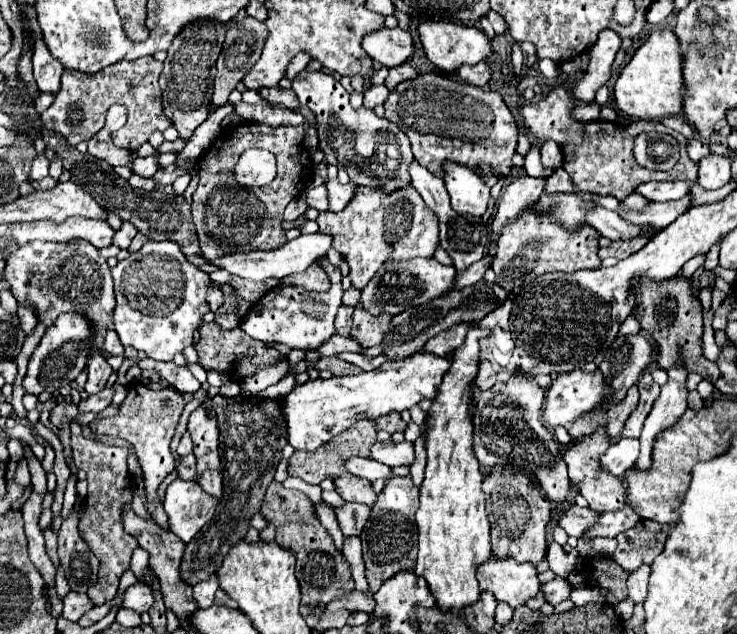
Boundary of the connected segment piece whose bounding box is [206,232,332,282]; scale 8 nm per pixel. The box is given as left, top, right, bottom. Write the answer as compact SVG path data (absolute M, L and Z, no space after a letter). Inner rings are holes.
M316 232L316 234L302 234L300 238L290 240L284 248L278 248L278 250L270 250L270 252L260 252L260 250L236 252L232 256L222 256L222 258L214 258L214 260L206 258L206 262L214 264L218 268L224 268L224 270L228 270L234 276L240 276L240 278L246 278L246 280L254 280L254 282L264 282L268 278L282 280L288 274L304 272L312 262L316 262L320 256L324 256L330 246L332 246L332 238L326 236L326 234Z

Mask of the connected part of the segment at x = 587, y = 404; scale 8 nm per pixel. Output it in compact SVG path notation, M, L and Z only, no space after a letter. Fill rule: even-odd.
M572 370L572 372L564 372L558 374L558 378L552 382L552 386L546 390L546 400L544 400L544 426L554 430L558 426L570 428L572 420L576 420L580 414L596 408L598 404L602 404L606 398L610 396L610 388L606 382L602 382L602 374L596 370L592 374L586 374L582 370Z

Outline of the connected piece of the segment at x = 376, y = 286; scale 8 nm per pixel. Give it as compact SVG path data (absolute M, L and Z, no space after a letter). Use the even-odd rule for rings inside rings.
M412 258L412 260L390 260L384 262L378 268L378 276L370 280L362 290L360 290L360 302L358 306L364 306L372 314L400 314L408 308L420 306L436 296L446 294L452 288L456 276L454 266L444 266L436 262L434 258ZM376 298L388 298L388 300L376 300Z

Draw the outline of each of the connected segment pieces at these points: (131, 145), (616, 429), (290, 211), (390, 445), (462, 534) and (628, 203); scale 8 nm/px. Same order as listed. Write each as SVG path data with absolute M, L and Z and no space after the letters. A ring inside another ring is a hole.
M152 56L132 62L118 62L96 74L64 70L60 92L54 98L52 106L42 112L42 124L46 130L62 134L70 146L76 146L82 140L90 140L104 128L106 110L112 104L124 104L128 108L128 122L122 130L112 134L112 142L120 148L136 152L140 144L148 142L152 132L164 132L168 126L172 126L172 122L162 112L162 90L158 86L160 70L162 62L154 60Z
M638 384L628 388L626 398L608 410L608 436L612 438L612 442L618 442L618 434L624 428L624 422L628 420L636 404L638 404Z
M298 196L298 198L294 198L288 206L286 206L286 212L284 212L284 220L296 220L298 216L302 216L304 212L306 212L306 202L304 202L304 198L302 196Z
M376 442L370 448L370 458L380 462L380 464L388 464L390 468L396 466L410 466L414 462L414 446L410 442Z
M470 322L470 330L464 338L464 344L452 350L450 354L450 368L444 374L444 380L438 388L436 400L432 400L430 410L426 412L424 430L426 430L426 452L428 452L428 464L426 464L426 478L420 486L420 508L416 512L416 528L418 528L418 558L414 572L422 578L426 578L432 594L436 596L436 604L442 612L452 612L452 616L458 616L460 608L478 602L480 600L480 588L476 580L476 566L486 562L492 556L490 548L490 524L488 514L484 508L484 492L482 492L482 470L480 464L472 452L472 414L470 406L474 400L472 384L478 376L478 342L486 338L490 332L480 328L478 322Z
M632 194L632 196L628 196L628 198L622 202L622 206L624 206L626 210L642 210L646 204L650 204L650 202L644 200L640 194Z

